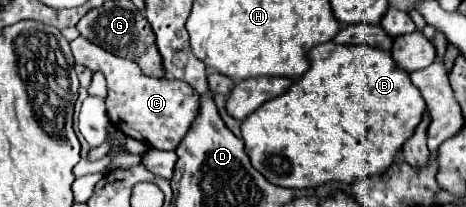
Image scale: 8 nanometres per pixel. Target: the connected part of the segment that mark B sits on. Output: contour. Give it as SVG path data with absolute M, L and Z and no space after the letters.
M335 42L319 44L319 46L315 46L309 52L309 60L311 60L311 68L307 70L307 74L303 74L301 78L297 78L285 94L281 94L281 96L277 96L277 98L273 98L269 102L265 102L253 114L249 114L249 118L243 120L243 124L241 124L241 136L243 136L245 152L249 154L253 168L259 170L271 184L285 186L285 188L311 188L311 186L321 186L321 184L327 184L327 182L353 184L357 180L367 178L367 176L375 176L375 174L381 174L383 170L387 170L387 166L391 166L391 162L393 162L393 156L401 150L401 146L405 144L405 140L411 138L413 130L417 128L417 124L421 122L421 116L425 112L425 102L423 102L419 90L411 84L409 74L395 64L395 60L391 58L389 52L375 50L375 48L365 45L335 44Z

